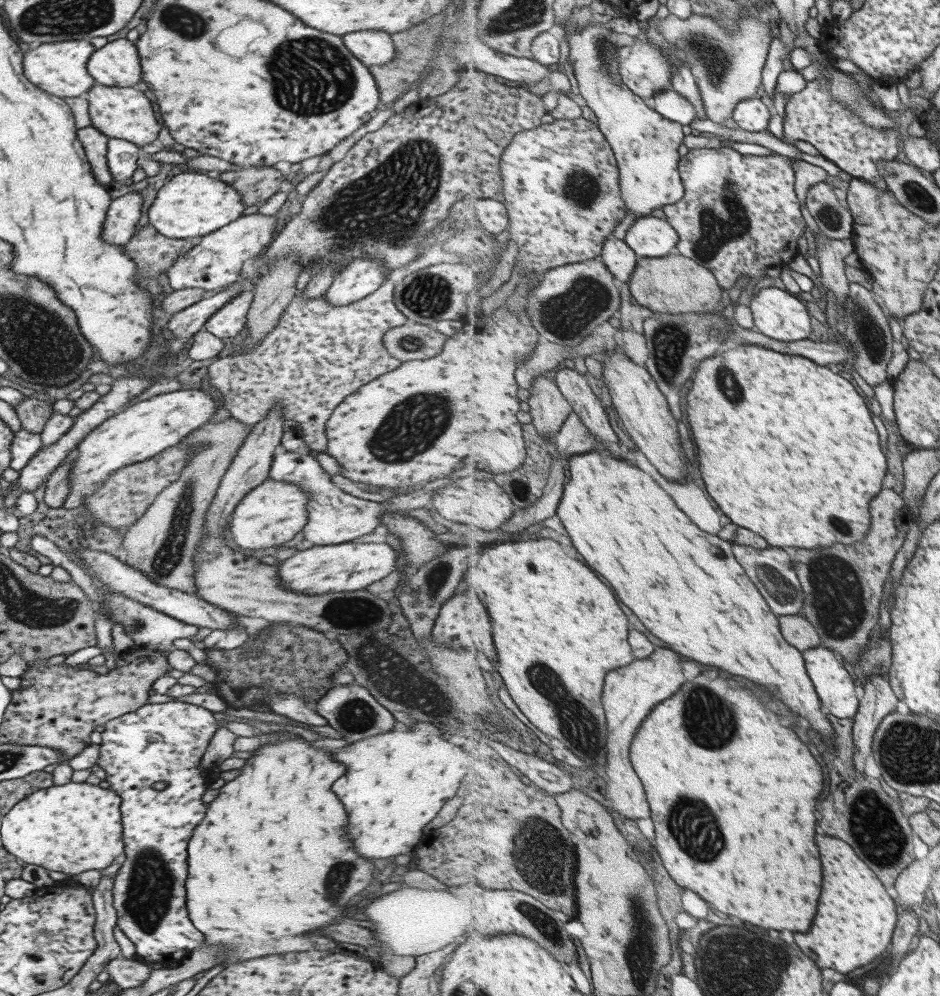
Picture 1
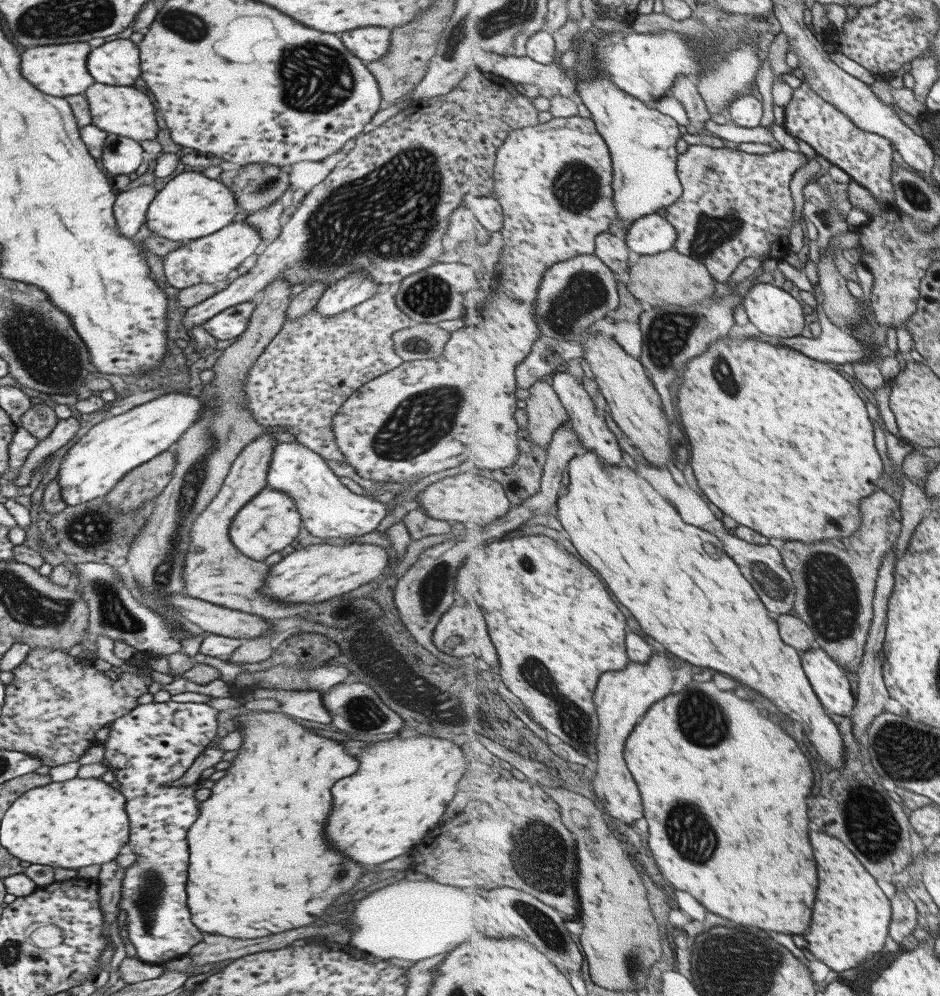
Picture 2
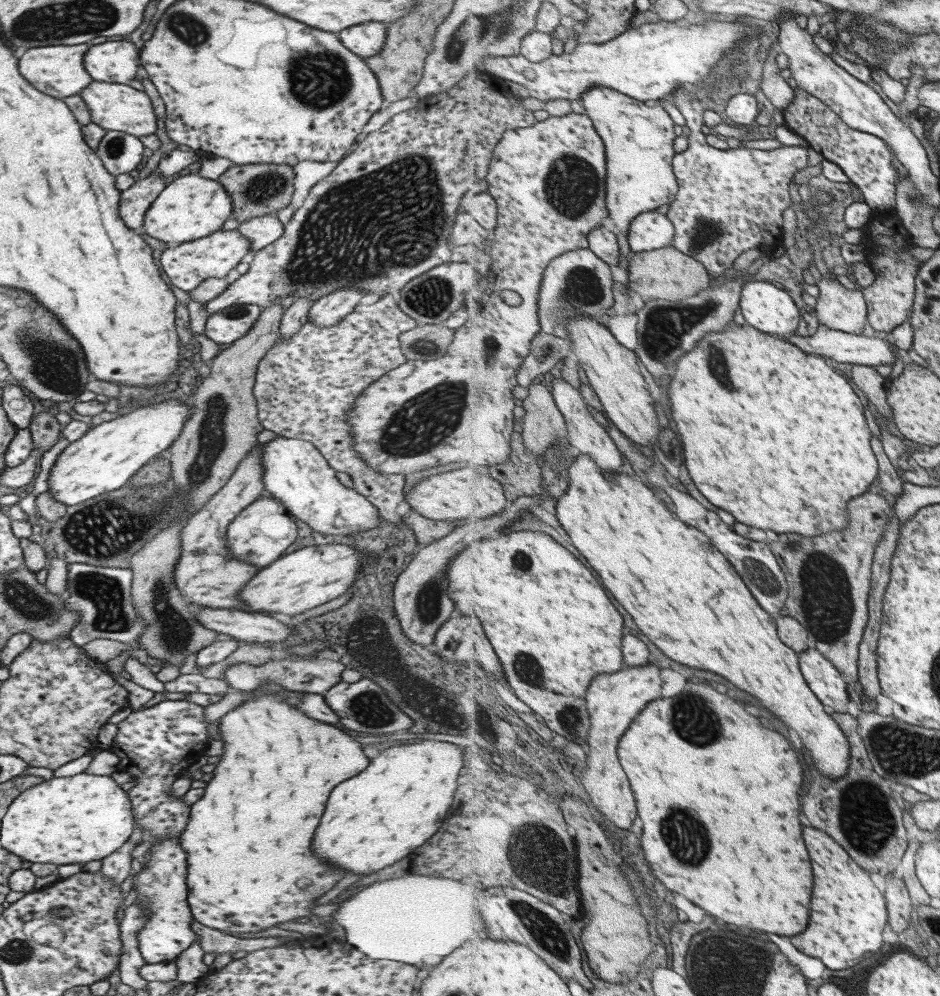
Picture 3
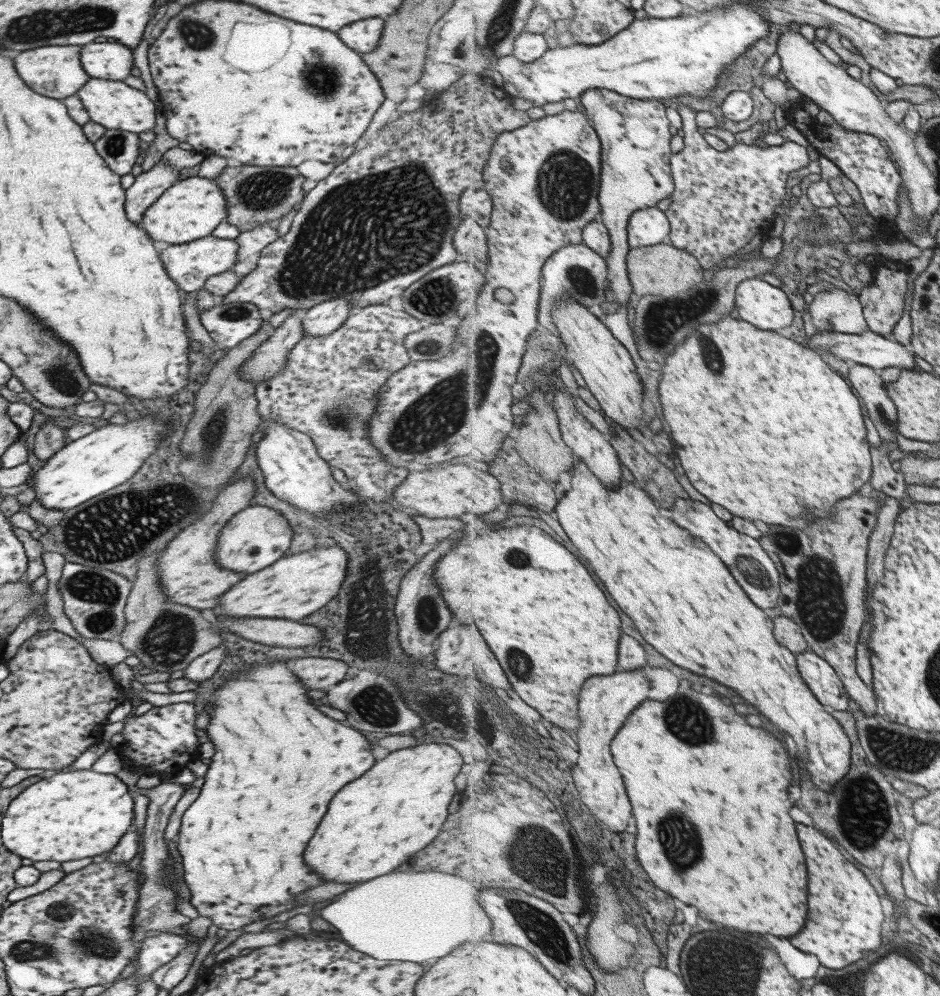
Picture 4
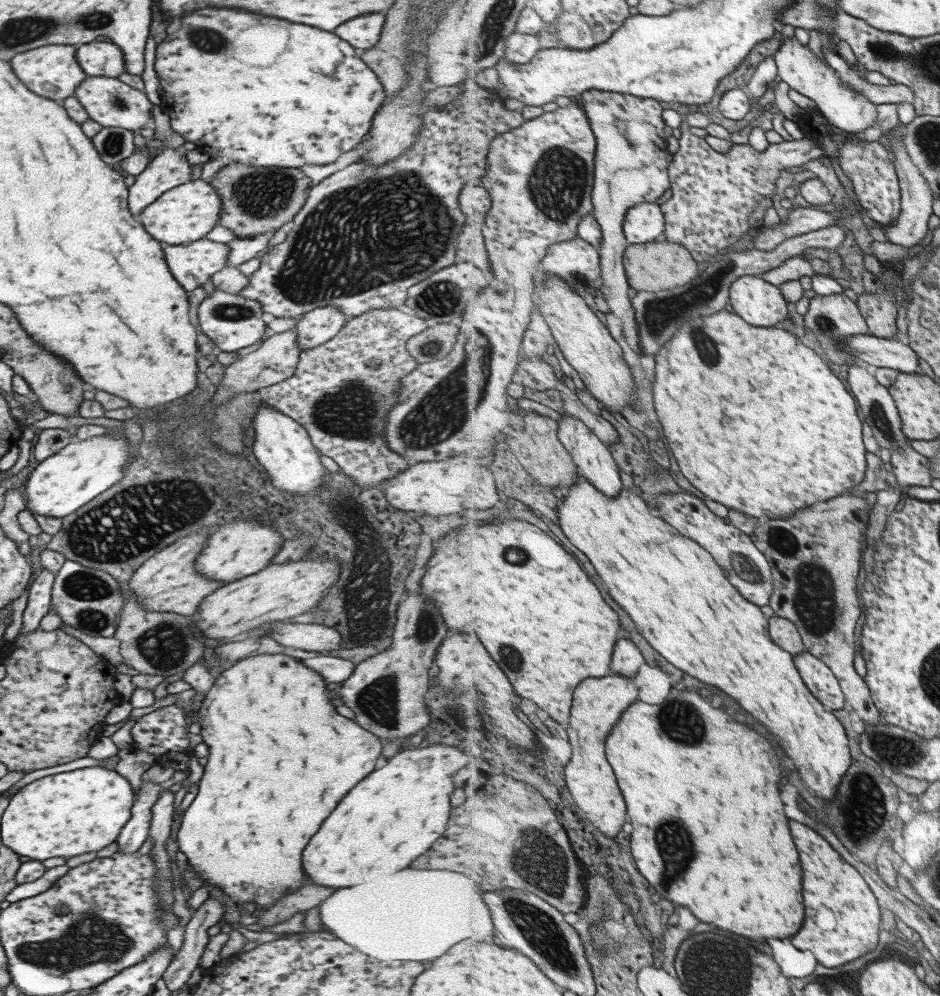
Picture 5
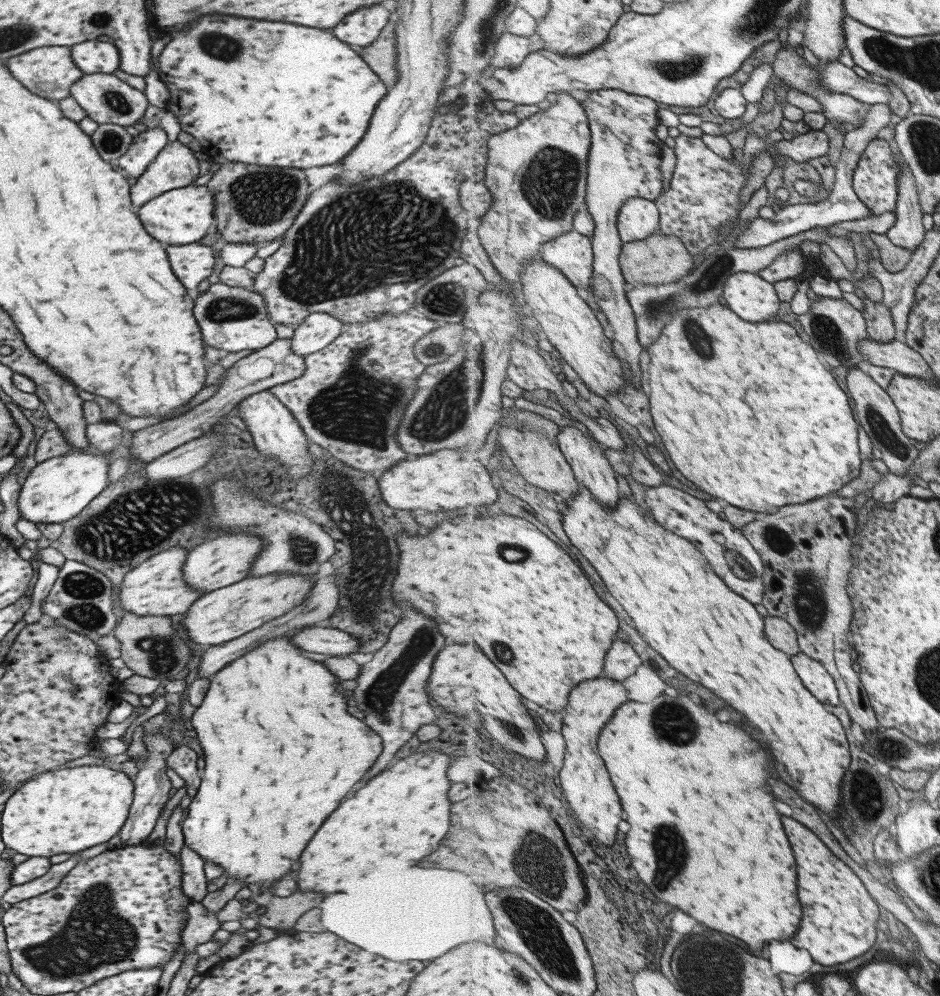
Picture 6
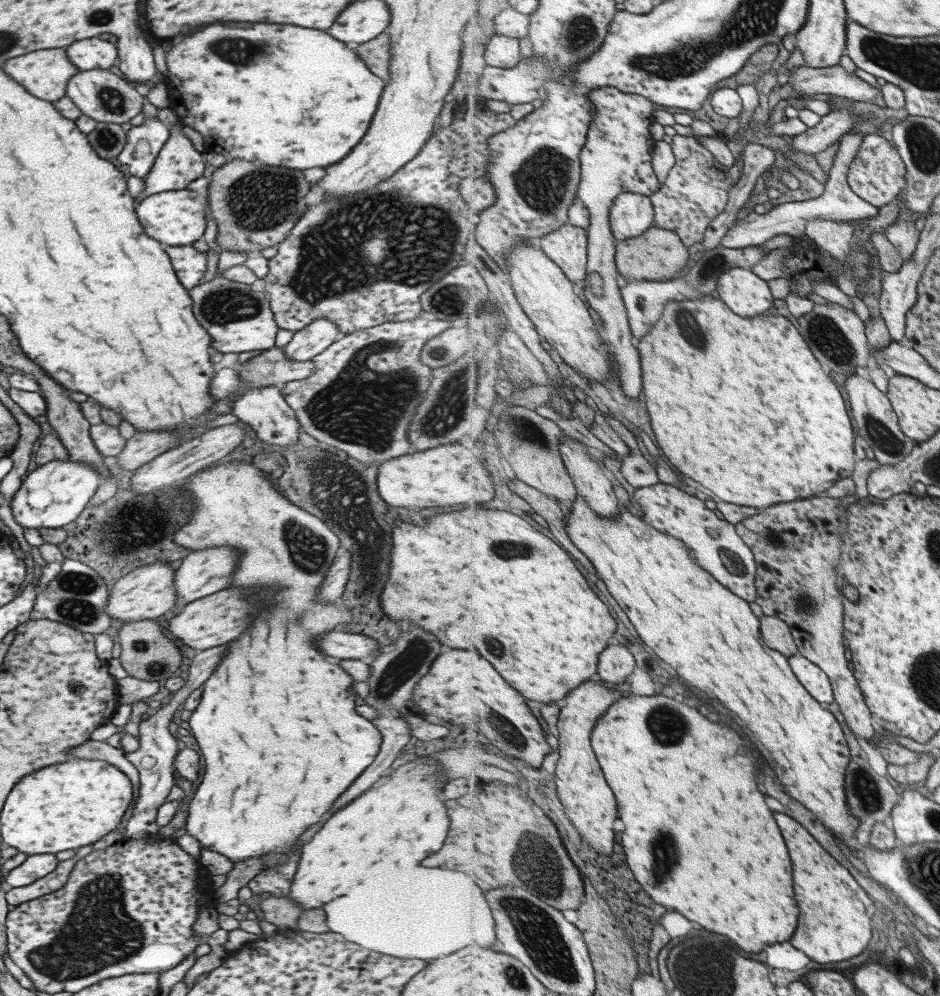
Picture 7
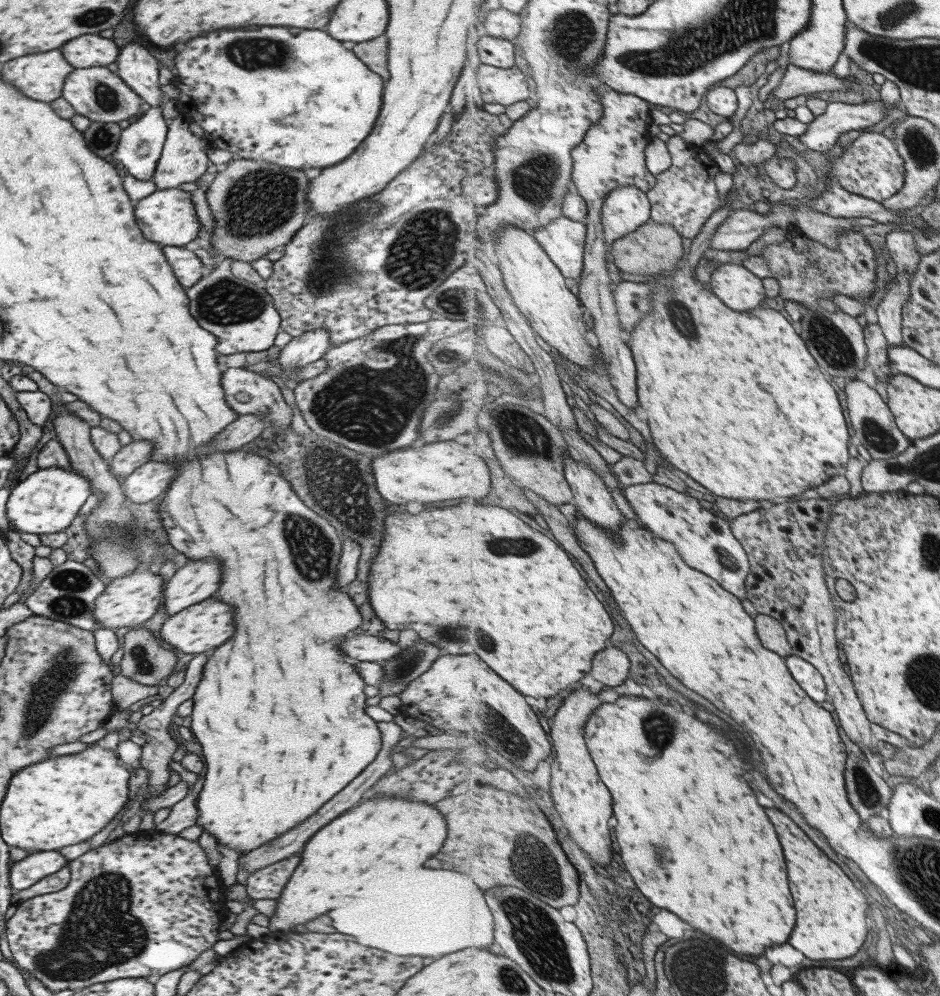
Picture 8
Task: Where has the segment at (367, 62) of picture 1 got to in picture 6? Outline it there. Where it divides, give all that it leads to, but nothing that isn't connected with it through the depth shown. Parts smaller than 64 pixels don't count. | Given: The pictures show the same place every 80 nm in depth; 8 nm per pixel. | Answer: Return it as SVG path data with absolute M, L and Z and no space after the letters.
M380 4L365 6L363 10L351 12L351 16L347 14L331 34L348 45L369 46L389 22L388 16L389 12Z

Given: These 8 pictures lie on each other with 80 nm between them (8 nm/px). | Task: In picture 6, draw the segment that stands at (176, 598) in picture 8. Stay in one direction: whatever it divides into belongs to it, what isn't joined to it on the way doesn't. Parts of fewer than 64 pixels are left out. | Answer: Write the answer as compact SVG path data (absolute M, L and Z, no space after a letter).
M219 533L208 537L188 551L182 568L184 581L194 590L203 593L229 586L248 576L252 562L264 548L264 542L247 533Z

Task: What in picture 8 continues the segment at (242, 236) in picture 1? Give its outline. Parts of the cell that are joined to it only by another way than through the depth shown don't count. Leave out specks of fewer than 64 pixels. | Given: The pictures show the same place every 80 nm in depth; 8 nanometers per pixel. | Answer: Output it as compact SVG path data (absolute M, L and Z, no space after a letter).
M163 246L161 252L173 276L184 289L193 286L205 275L201 260L184 247Z

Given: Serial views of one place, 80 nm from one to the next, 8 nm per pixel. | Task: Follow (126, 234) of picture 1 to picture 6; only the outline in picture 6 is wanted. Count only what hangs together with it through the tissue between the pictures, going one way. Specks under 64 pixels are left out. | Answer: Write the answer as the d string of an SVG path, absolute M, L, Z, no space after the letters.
M169 141L129 189L133 209L149 202L152 198L173 190L183 188L197 178L197 159L187 145Z

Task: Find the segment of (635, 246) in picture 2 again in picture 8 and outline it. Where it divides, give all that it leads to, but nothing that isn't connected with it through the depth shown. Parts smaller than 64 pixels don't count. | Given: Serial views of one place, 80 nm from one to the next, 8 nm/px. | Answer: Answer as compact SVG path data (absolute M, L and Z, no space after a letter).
M620 186L608 194L602 217L607 246L611 251L617 240L635 233L651 220L652 204L648 194L639 187Z

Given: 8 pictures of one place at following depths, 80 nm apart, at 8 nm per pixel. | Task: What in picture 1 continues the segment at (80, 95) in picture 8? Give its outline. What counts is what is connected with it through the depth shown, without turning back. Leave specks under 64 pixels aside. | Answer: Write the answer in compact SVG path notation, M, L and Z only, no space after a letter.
M94 84L86 93L90 125L107 138L120 138L139 148L149 143L157 143L157 134L162 126L157 123L153 111L155 107L132 87L103 86Z

